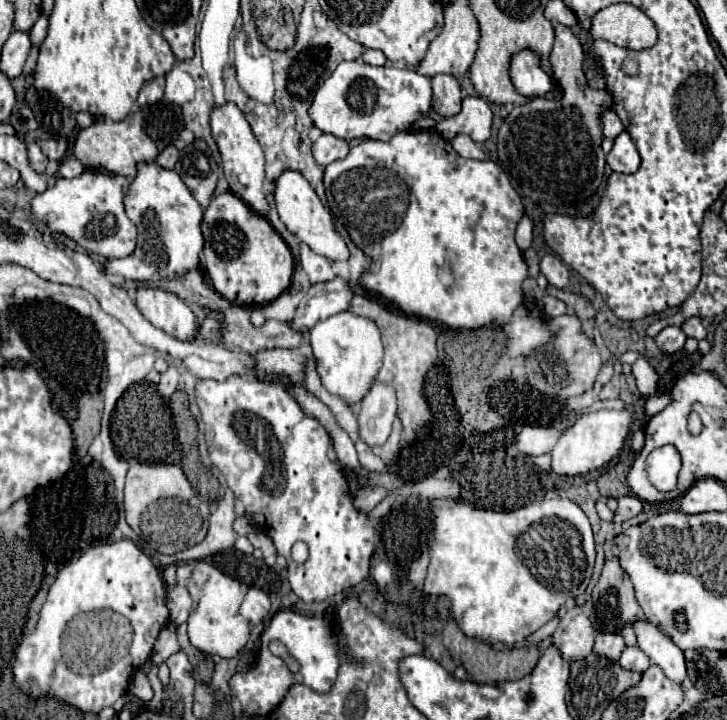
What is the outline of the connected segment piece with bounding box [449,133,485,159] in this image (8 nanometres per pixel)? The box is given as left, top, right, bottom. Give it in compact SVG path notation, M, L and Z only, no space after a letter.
M459 133L459 135L455 135L449 143L451 143L453 149L455 149L459 155L463 155L463 157L469 157L469 159L485 159L485 153L481 151L481 147L479 147L469 135Z

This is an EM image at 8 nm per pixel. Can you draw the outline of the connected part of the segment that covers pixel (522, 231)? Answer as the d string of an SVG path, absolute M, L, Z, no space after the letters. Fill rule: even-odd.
M523 217L517 225L517 245L519 249L529 249L531 247L531 239L533 239L533 223L529 221L529 217Z

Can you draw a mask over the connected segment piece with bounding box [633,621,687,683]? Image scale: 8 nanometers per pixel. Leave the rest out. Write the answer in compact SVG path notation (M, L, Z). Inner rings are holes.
M637 621L633 629L637 635L637 645L641 651L645 651L649 661L659 665L663 673L675 683L683 683L687 677L683 651L675 647L671 639L663 631L659 631L655 625L651 625L649 621Z

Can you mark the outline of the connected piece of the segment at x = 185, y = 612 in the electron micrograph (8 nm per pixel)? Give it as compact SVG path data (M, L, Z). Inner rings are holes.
M183 585L171 589L167 593L167 607L171 611L171 617L169 619L175 625L185 623L187 617L189 617L189 611L191 611L191 595L189 595L189 591Z

